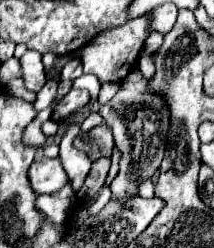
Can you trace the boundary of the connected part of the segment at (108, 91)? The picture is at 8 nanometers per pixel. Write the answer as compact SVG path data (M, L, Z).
M116 82L116 83L107 83L101 87L99 96L98 96L98 100L101 106L108 103L115 96L120 86L121 86L121 83Z

